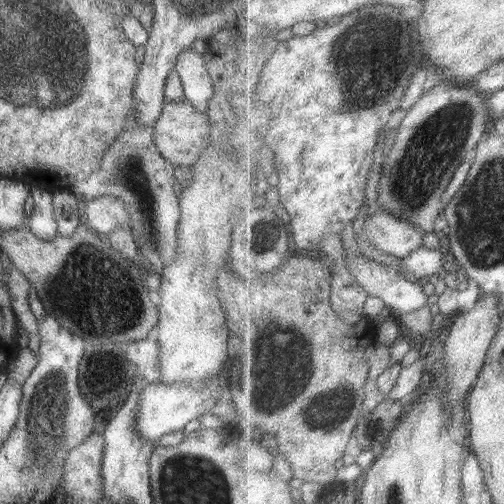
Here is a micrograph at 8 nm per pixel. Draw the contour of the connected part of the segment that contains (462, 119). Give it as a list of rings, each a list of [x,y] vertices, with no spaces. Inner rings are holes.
[[[450,79],[428,91],[424,98],[408,112],[398,128],[400,135],[394,145],[392,156],[388,156],[388,164],[380,184],[380,198],[378,198],[380,206],[384,206],[386,210],[390,210],[390,213],[404,220],[412,220],[424,232],[434,232],[438,216],[444,212],[444,194],[448,186],[455,179],[462,164],[468,160],[468,156],[479,150],[479,144],[490,130],[492,123],[493,117],[488,98],[475,86],[462,88],[456,80]]]

